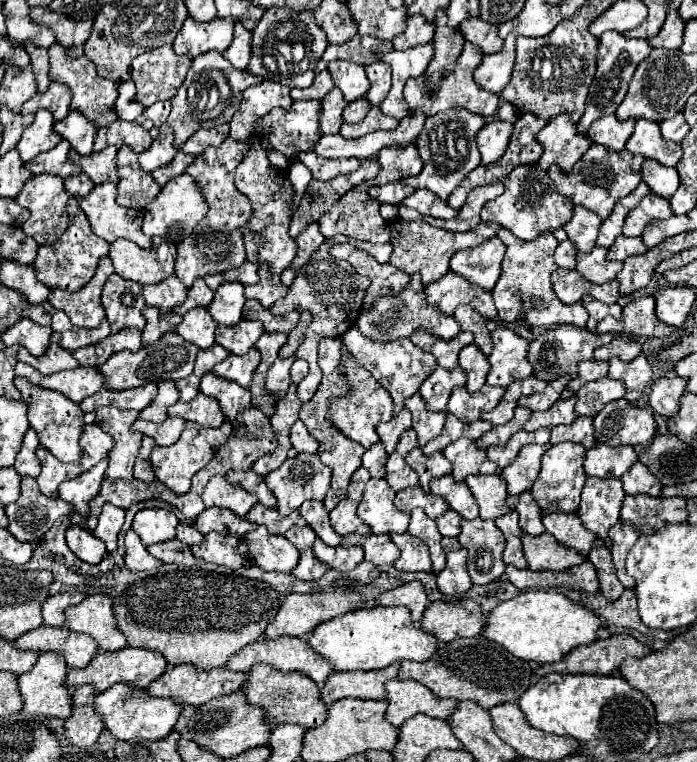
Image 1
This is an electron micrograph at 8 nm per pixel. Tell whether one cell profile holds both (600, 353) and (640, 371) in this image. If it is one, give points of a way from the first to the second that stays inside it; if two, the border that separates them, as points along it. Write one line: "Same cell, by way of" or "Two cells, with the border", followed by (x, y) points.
Two cells, with the border (608, 361), (611, 358), (617, 357), (623, 360), (623, 362), (632, 362), (637, 356), (639, 356), (639, 354), (642, 353)

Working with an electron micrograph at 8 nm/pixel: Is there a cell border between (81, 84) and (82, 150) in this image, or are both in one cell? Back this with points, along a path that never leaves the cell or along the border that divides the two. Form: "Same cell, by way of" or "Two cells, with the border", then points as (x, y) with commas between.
Two cells, with the border (69, 111), (84, 114), (84, 117), (98, 129)

